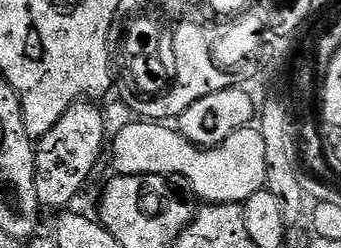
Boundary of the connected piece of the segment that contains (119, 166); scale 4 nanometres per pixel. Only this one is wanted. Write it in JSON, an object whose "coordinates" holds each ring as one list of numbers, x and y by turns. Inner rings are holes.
{"coordinates":[[133,121,115,134,109,155,115,158,114,170,121,175,180,175,191,186,191,194,204,204,242,205,267,185,265,137,261,137,255,125,234,131,221,141,221,145,202,148,189,142,178,129,166,122]]}

